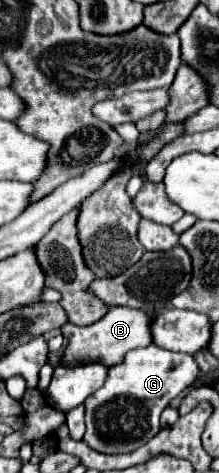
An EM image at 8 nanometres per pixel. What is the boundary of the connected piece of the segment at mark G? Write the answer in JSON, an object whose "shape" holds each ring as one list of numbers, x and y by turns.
{"shape":[[148,345,142,349,134,349,126,355,124,363,112,367,104,387,96,393,92,393,86,399,86,435,83,440,96,451,104,453,128,453,136,447,142,447,148,443,158,431,160,431,160,413,174,397,178,397,184,389,192,387,198,381,198,363,188,353,174,353,168,349,162,349,158,345]]}

